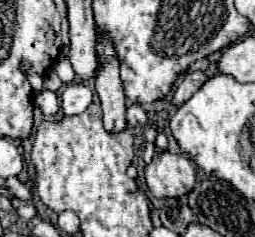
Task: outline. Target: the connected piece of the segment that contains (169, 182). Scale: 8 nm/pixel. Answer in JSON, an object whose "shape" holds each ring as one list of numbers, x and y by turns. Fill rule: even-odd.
{"shape":[[164,150,146,166,146,184,156,198,184,196,196,184,194,162,184,154]]}

